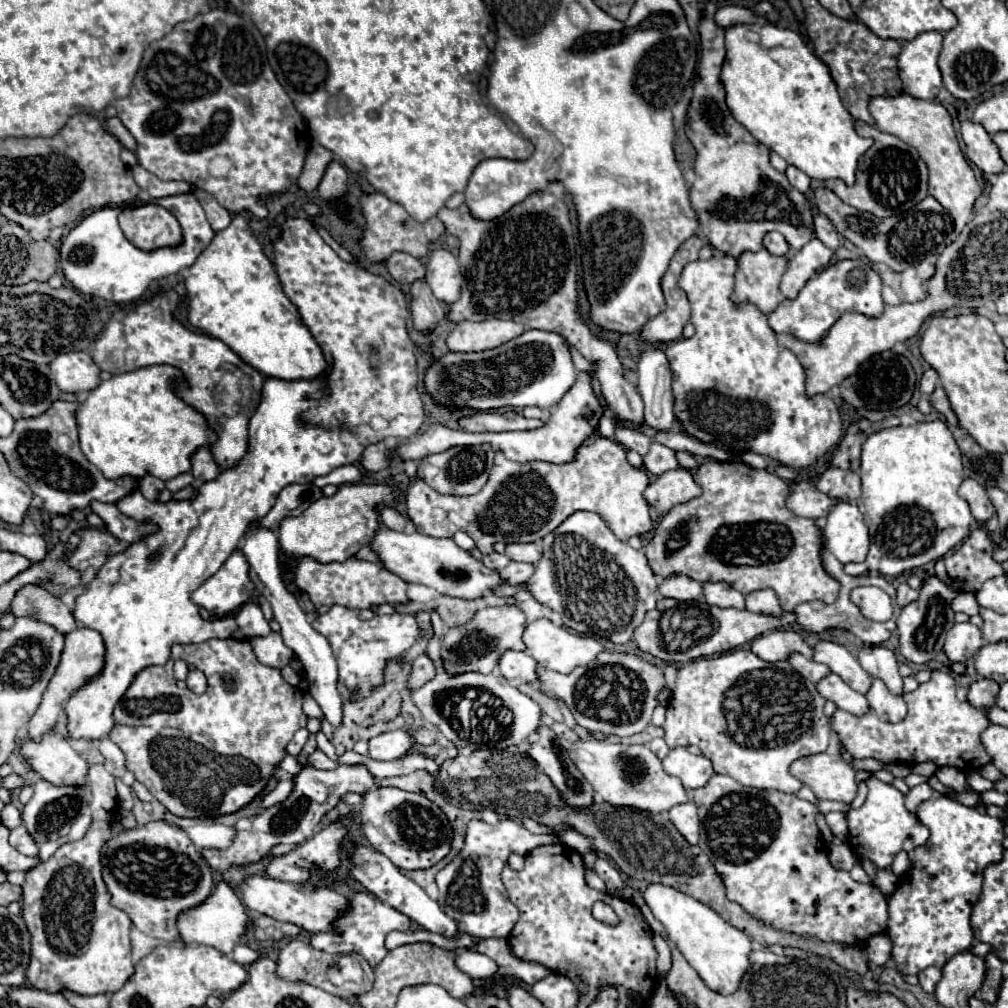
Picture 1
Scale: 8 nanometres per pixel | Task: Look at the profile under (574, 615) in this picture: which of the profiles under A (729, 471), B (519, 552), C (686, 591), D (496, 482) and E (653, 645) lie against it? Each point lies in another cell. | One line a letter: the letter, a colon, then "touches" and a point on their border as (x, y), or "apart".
A: touches (649, 564)
B: touches (541, 554)
C: touches (658, 588)
D: touches (594, 512)
E: touches (642, 621)

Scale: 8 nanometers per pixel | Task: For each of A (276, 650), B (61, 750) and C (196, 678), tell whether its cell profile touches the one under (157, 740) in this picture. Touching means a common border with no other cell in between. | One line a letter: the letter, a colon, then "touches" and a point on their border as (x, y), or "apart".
A: touches (258, 659)
B: apart
C: touches (206, 683)

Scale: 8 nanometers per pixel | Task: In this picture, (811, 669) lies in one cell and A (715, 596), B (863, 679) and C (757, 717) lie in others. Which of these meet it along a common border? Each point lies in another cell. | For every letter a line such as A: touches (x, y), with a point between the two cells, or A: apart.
A: apart
B: touches (823, 663)
C: touches (799, 672)

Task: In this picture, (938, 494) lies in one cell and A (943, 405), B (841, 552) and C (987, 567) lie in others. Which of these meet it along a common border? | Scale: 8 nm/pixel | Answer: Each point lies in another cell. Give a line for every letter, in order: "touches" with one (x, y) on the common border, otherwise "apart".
A: touches (948, 425)
B: touches (863, 515)
C: touches (953, 548)

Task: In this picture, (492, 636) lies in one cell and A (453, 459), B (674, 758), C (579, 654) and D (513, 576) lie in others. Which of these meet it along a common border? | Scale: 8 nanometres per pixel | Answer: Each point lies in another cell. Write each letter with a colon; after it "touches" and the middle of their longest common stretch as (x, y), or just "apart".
A: apart
B: apart
C: touches (522, 639)
D: apart

